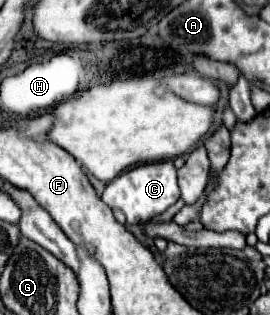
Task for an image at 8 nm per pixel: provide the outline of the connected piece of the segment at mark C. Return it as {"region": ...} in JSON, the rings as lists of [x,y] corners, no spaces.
{"region":[[[172,160],[156,162],[156,164],[142,164],[132,170],[126,170],[118,178],[114,178],[102,194],[102,200],[110,208],[120,208],[124,212],[126,224],[146,224],[152,218],[166,212],[178,198],[180,198],[180,190],[178,190],[176,168]]]}

